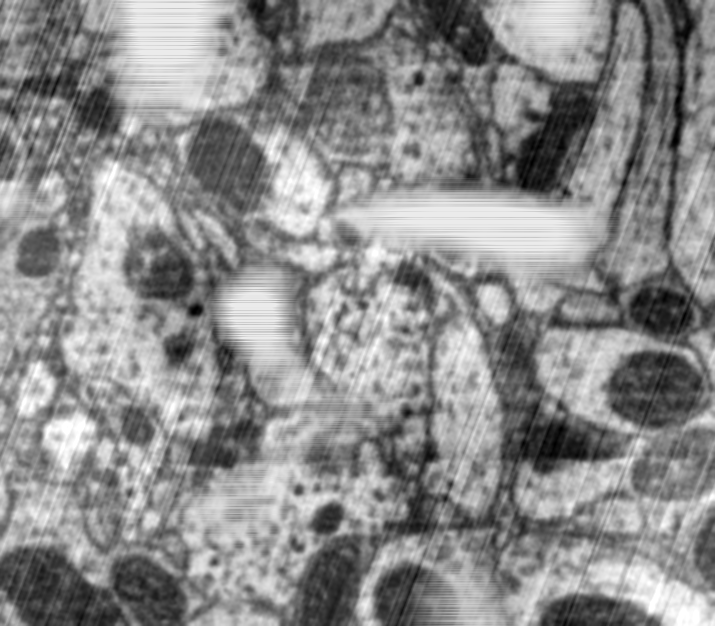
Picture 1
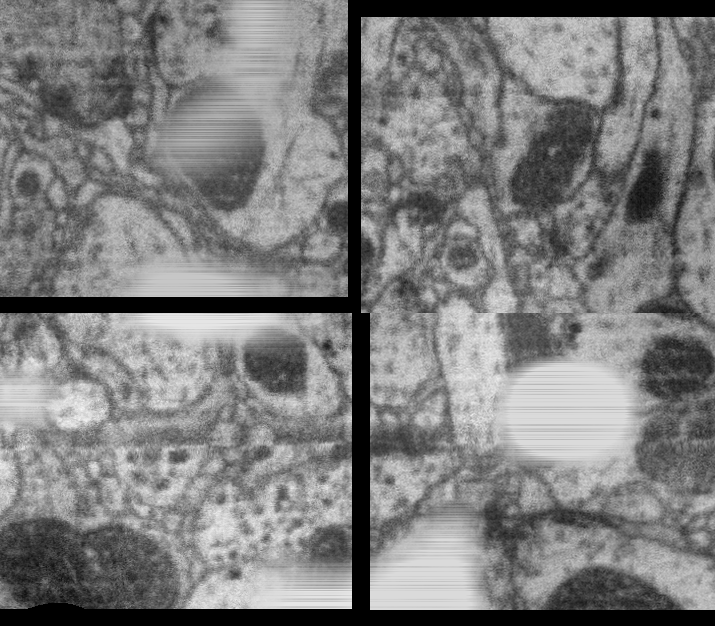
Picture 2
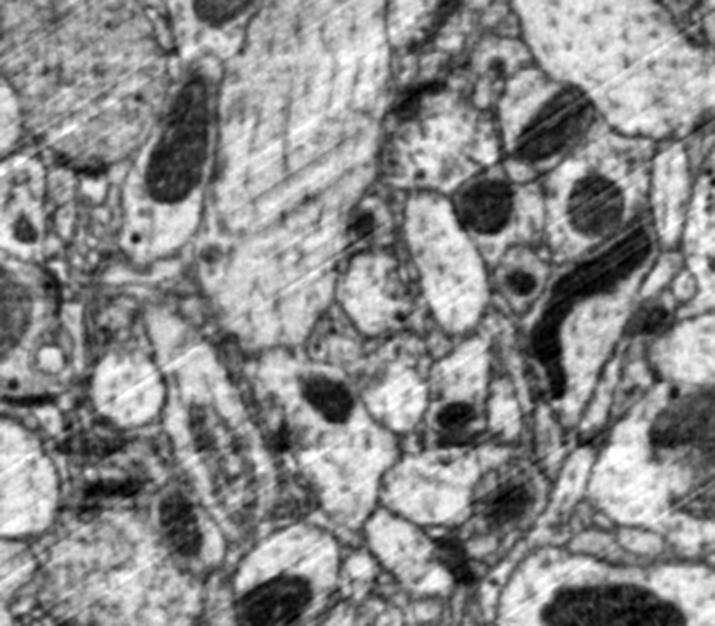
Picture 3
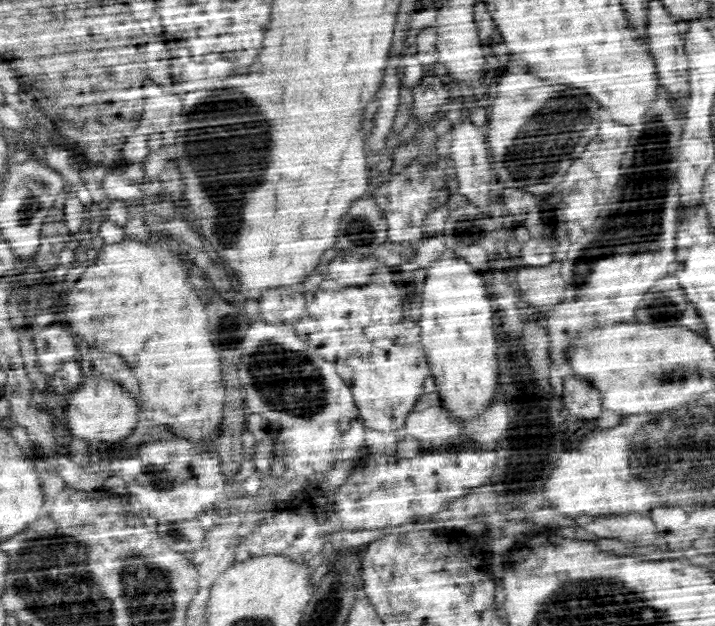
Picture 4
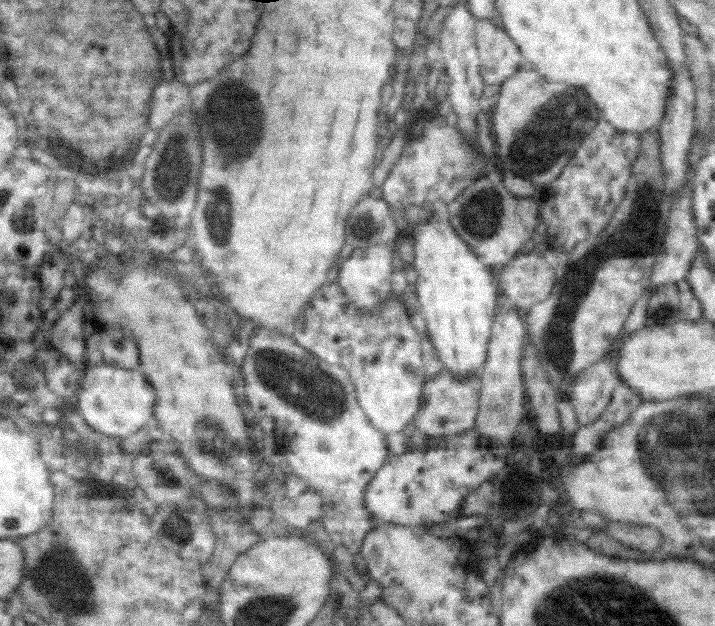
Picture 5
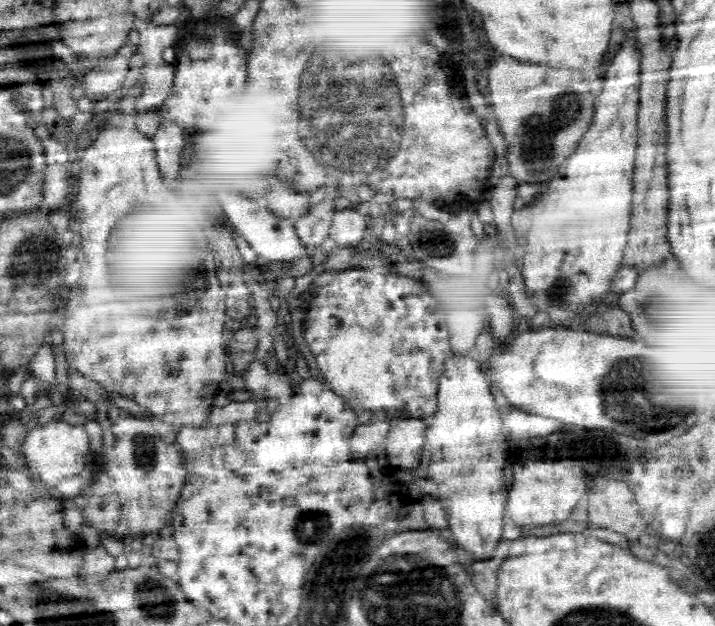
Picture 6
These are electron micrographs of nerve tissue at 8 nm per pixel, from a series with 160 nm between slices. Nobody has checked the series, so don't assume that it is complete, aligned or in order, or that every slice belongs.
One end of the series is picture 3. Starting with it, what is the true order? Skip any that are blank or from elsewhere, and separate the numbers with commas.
3, 5, 4, 2, 1, 6

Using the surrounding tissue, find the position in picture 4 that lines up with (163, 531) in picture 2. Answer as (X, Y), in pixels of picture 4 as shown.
(169, 548)

